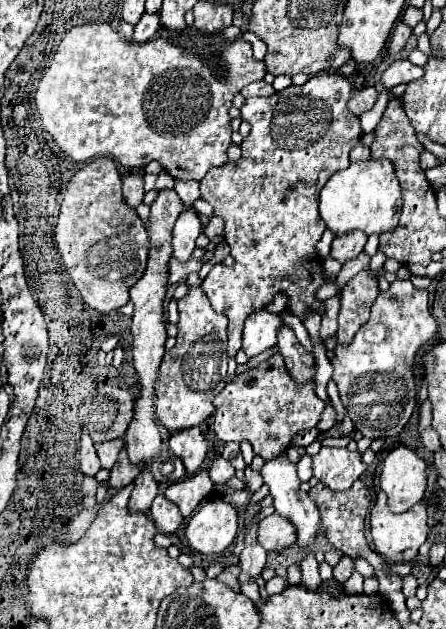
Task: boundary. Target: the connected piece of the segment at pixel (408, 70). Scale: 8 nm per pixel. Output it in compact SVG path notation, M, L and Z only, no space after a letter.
M398 59L394 63L390 63L386 67L386 71L382 73L382 85L386 89L392 89L398 83L410 83L414 79L420 79L424 73L422 67L412 65L408 59Z

